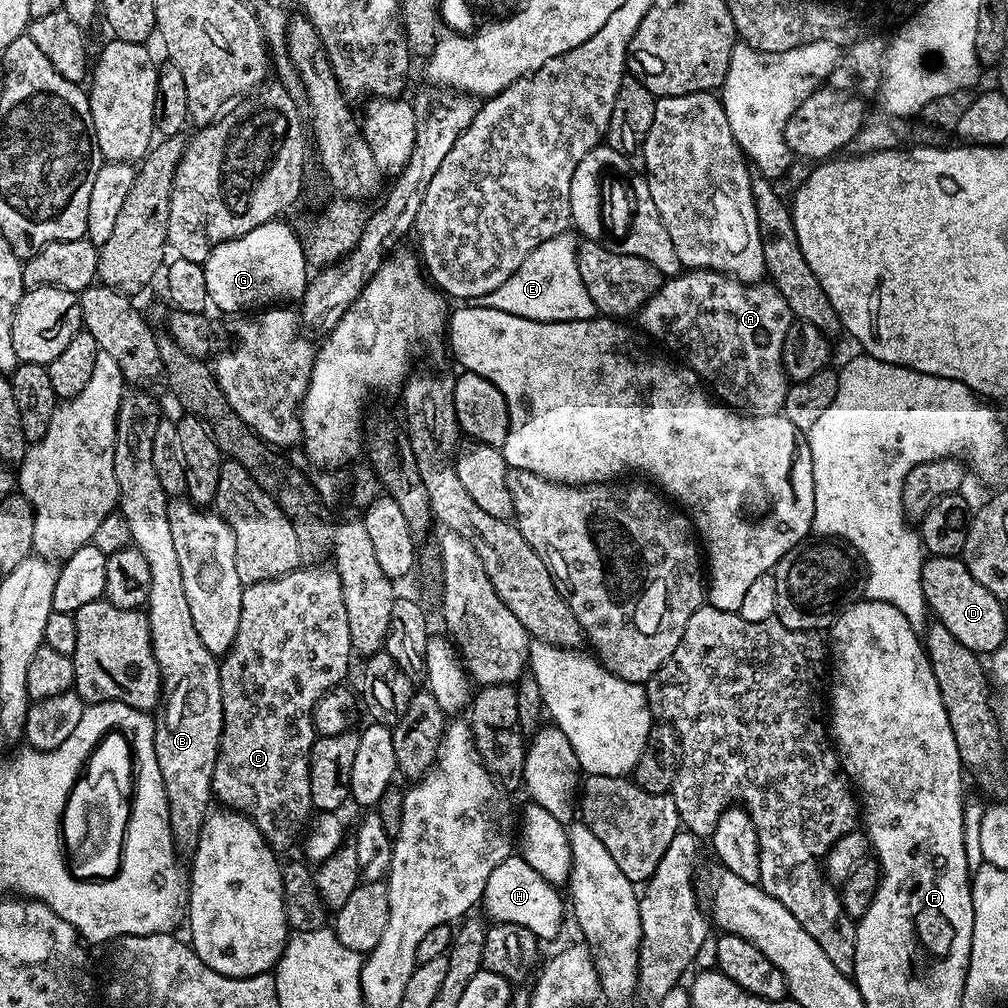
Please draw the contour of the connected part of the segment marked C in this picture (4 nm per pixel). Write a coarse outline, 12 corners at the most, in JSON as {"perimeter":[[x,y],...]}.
{"perimeter":[[335,567],[245,587],[212,794],[273,852],[354,657]]}

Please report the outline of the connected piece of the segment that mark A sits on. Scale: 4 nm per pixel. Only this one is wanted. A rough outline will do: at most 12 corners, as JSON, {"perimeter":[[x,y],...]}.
{"perimeter":[[684,270],[638,319],[711,391],[783,413],[772,283]]}

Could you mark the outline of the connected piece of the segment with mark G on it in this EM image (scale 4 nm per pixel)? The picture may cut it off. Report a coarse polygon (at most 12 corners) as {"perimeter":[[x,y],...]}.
{"perimeter":[[280,218],[204,261],[220,312],[300,302],[310,265]]}

